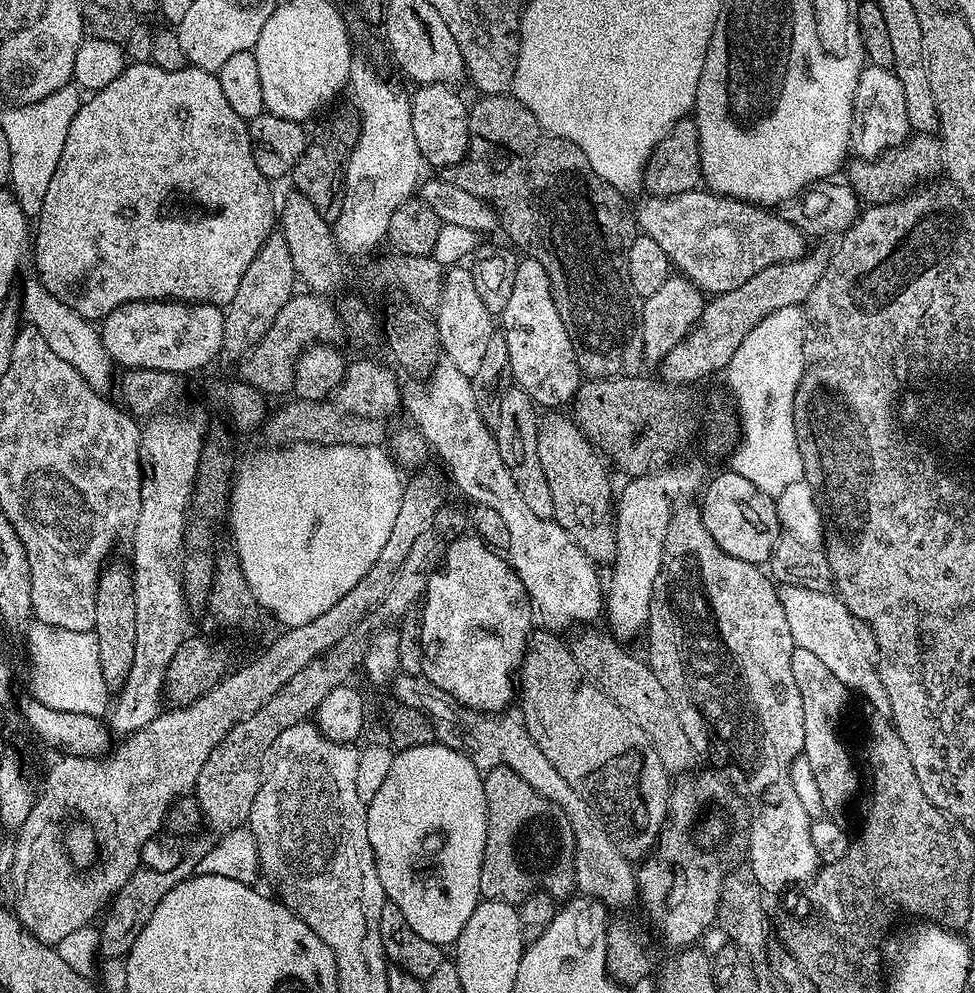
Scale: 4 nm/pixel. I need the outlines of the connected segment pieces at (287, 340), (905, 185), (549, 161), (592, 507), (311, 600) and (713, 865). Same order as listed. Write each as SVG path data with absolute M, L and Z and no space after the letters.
M293 294L278 310L278 318L274 318L274 326L266 330L266 334L253 346L252 351L239 361L239 379L251 388L257 388L265 397L280 396L292 392L296 360L305 348L313 342L324 342L336 328L336 312L327 304L327 299L316 294Z
M912 134L904 144L891 148L880 156L853 159L846 168L846 182L865 205L885 204L886 201L895 200L915 189L921 182L931 181L935 177L932 175L941 171L943 162L942 146L935 135Z
M484 94L476 99L480 100L471 101L468 110L468 141L476 140L476 148L468 148L468 164L464 164L464 168L458 168L454 164L451 168L443 169L443 179L454 182L454 186L467 190L469 194L474 194L492 205L497 212L502 214L502 228L503 231L508 231L509 238L513 240L511 243L521 253L524 251L524 254L530 254L531 259L542 262L542 270L546 270L546 274L550 278L552 297L558 306L558 314L566 326L566 334L570 334L570 342L574 346L576 361L585 377L603 378L605 376L641 375L643 368L640 367L645 367L646 364L644 347L642 346L642 326L640 325L642 298L634 290L634 286L630 286L625 248L626 235L624 236L624 232L629 231L628 233L631 233L633 231L634 216L630 208L628 210L627 206L624 205L623 198L620 197L623 196L621 189L610 186L605 180L598 178L598 174L594 174L592 169L588 167L586 154L582 154L582 150L578 146L574 146L574 142L563 140L560 136L550 135L537 122L534 114L530 114L530 110L526 110L526 106L522 106L522 102L517 100L515 96L511 94Z
M560 414L544 415L538 420L538 462L542 462L546 483L550 485L550 499L554 502L552 519L574 538L593 564L607 565L616 555L614 488L612 492L609 465L574 420L556 416Z
M289 444L287 446L268 446L265 452L252 456L244 465L239 465L232 482L232 495L228 501L226 524L232 527L232 540L238 562L242 566L242 574L246 574L246 582L250 582L250 590L257 604L265 613L272 612L278 623L285 629L297 628L306 622L314 622L318 614L326 614L330 606L338 602L345 594L350 594L358 582L378 562L378 553L386 546L386 538L390 538L390 530L394 527L394 517L398 515L399 502L405 485L402 483L401 469L397 467L383 447L375 444L354 446L353 444Z
M712 770L707 771L697 776L681 775L677 779L680 781L671 785L668 793L668 818L660 829L654 847L635 869L642 900L644 896L644 908L672 950L683 950L695 945L717 923L716 911L720 905L724 879L733 870L739 869L748 858L749 809L723 776Z

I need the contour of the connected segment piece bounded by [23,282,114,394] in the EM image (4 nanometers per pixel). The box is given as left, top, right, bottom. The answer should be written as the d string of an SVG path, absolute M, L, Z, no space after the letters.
M33 282L33 284L29 286L28 293L24 296L24 308L23 311L26 313L27 323L40 331L42 336L46 338L50 350L54 350L54 354L58 354L58 358L62 358L62 362L70 362L70 366L74 366L83 374L84 381L89 384L93 390L104 394L107 393L106 390L111 384L113 387L114 376L112 380L112 370L114 370L114 363L110 354L108 354L102 346L100 329L93 321L82 318L70 306L58 302L58 298L54 298L54 294L46 291L44 285L39 282Z

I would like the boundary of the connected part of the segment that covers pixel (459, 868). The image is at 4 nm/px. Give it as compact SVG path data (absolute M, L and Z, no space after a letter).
M433 742L397 751L392 757L390 774L378 786L378 794L366 805L366 834L370 838L376 859L378 878L385 897L402 910L406 922L426 942L441 946L455 945L462 926L470 922L480 895L482 858L486 846L488 811L481 769L474 767L465 756L450 750L445 744Z

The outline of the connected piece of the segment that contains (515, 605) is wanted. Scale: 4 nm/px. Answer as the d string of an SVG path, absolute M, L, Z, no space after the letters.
M465 534L458 537L449 544L444 563L428 579L422 611L422 675L475 712L503 713L511 700L513 703L514 677L524 660L528 637L534 631L534 608L512 565L479 536Z

